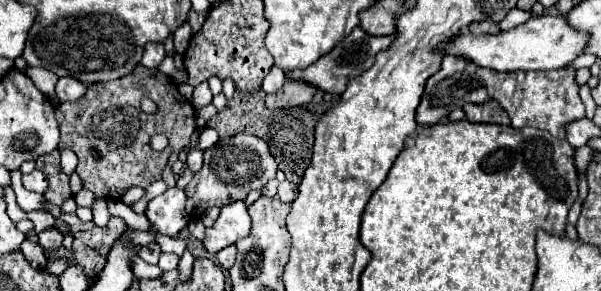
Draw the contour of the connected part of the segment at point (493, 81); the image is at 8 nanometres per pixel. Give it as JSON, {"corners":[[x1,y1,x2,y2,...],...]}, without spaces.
{"corners":[[444,57,442,67,426,81,426,89,422,101,416,109,416,121,420,125,434,125,440,117,446,117,452,109,462,107,464,103,482,103,494,97,508,111,512,119,512,127,520,129,524,125,548,129,554,137,564,137,564,125,574,119,584,117,584,103,578,95,578,85,574,81,572,69,558,71,514,71,514,73,498,73,492,69,482,69,472,61,462,57]]}

